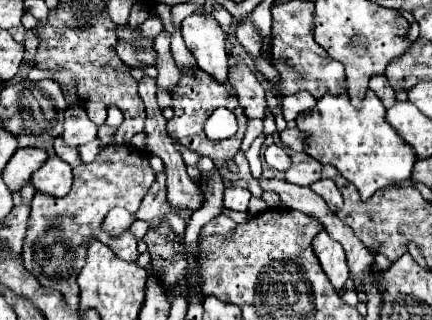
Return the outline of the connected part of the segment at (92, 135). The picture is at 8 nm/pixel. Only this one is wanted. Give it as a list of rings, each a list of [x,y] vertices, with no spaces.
[[[71,106],[65,114],[65,130],[61,134],[67,146],[81,146],[97,138],[97,126],[89,120],[85,108]]]

